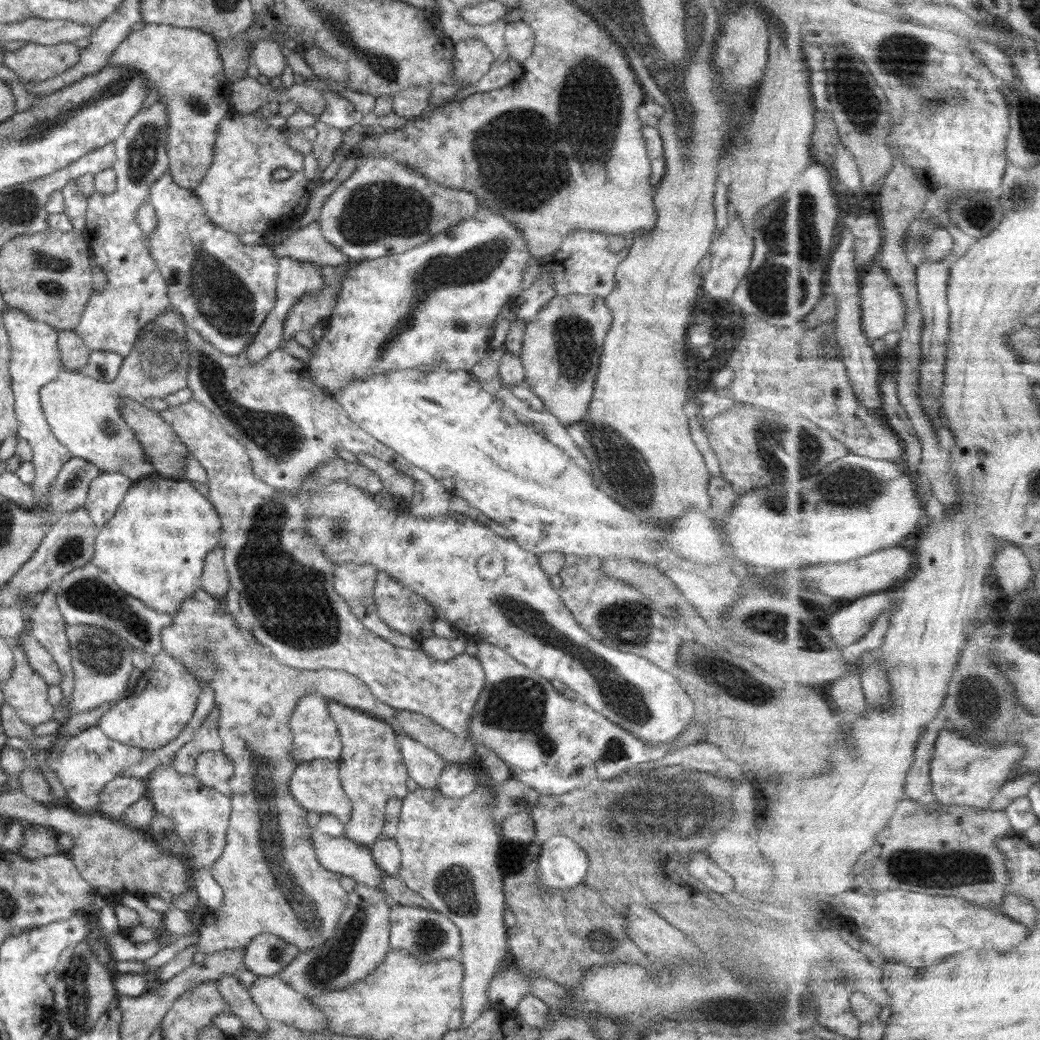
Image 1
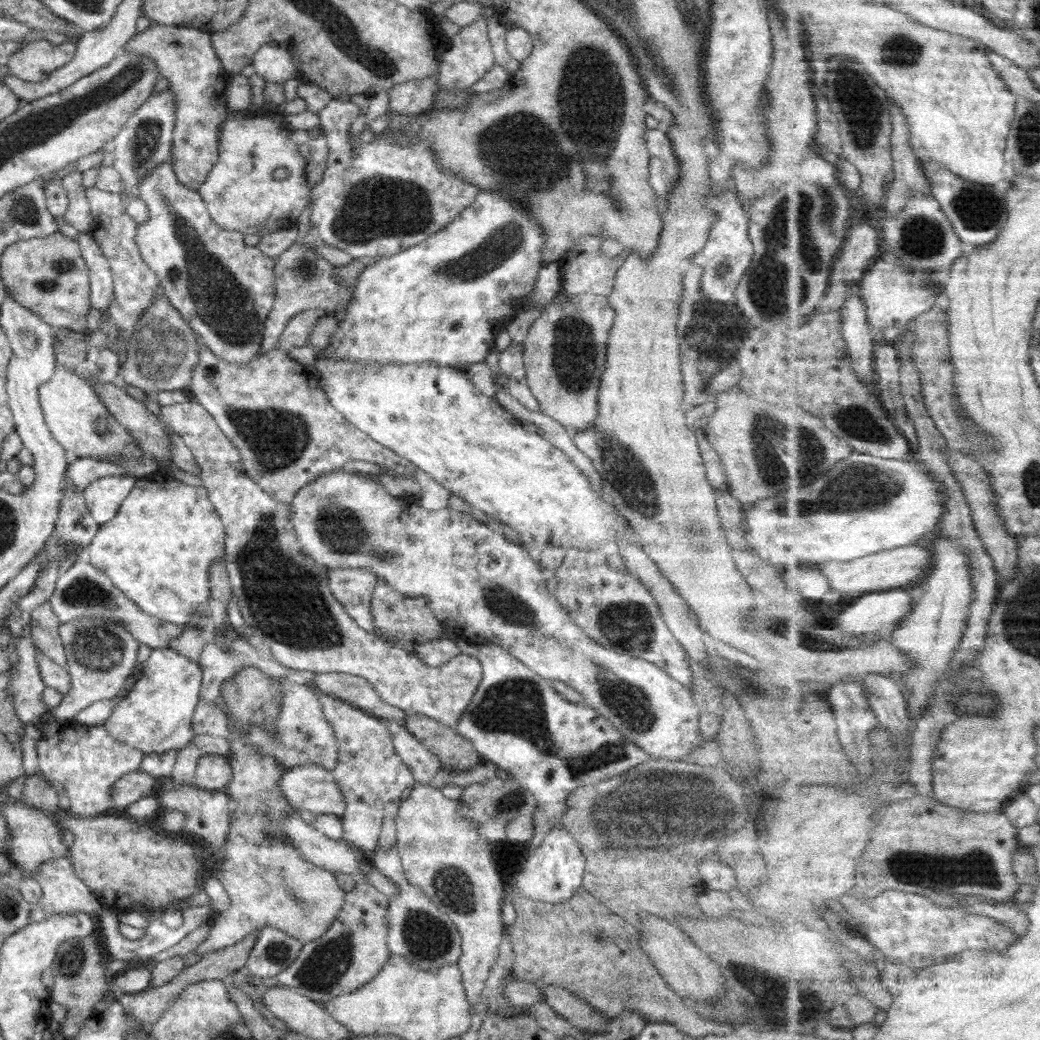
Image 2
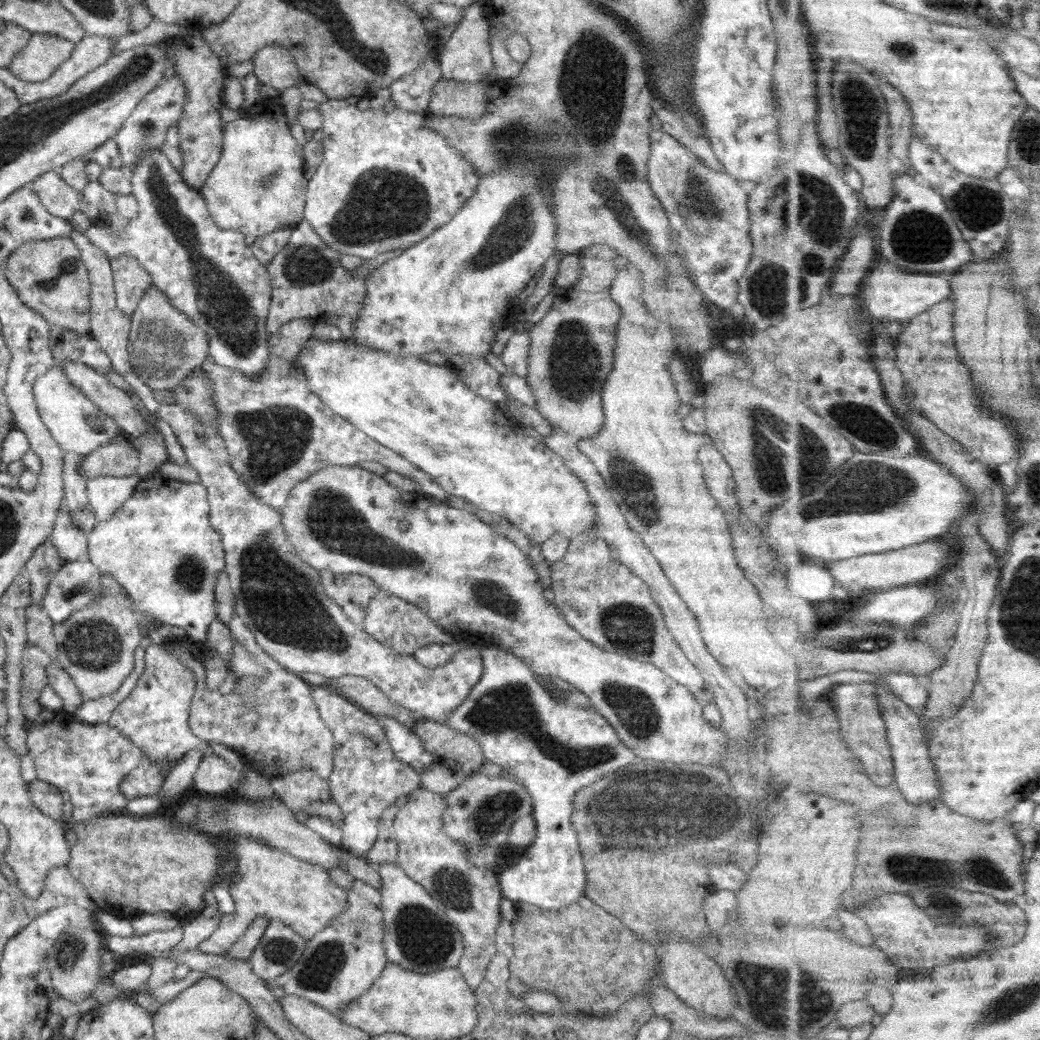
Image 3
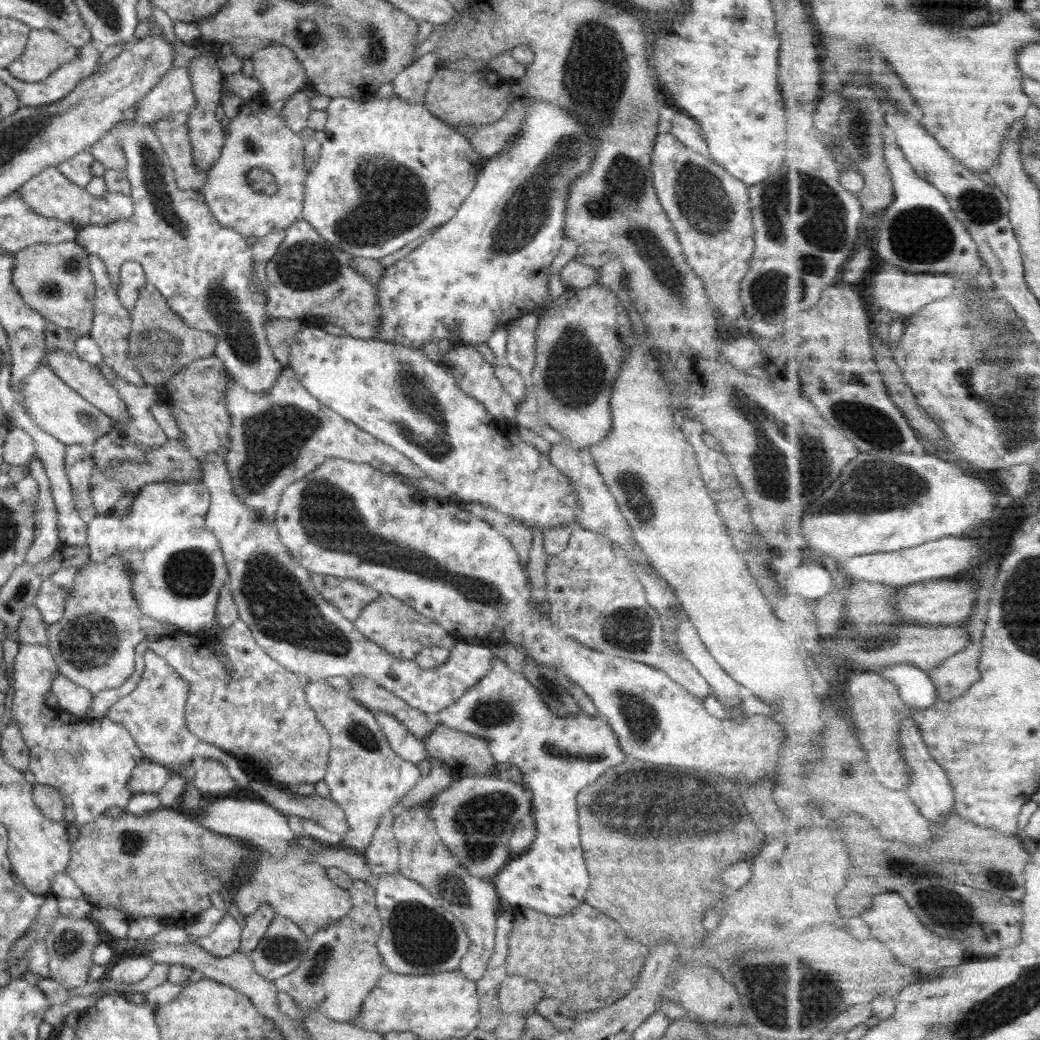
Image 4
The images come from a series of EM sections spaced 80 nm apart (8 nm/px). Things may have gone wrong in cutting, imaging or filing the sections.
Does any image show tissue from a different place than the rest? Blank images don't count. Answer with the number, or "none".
none

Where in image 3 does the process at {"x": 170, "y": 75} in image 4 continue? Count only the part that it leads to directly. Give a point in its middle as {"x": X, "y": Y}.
{"x": 147, "y": 128}

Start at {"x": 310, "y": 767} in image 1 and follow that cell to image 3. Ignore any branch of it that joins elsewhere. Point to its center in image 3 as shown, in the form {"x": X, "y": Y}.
{"x": 299, "y": 790}

